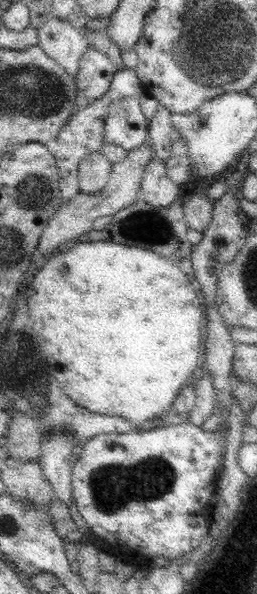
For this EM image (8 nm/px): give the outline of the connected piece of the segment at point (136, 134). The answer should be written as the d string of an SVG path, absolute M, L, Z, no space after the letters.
M121 97L107 107L103 121L103 141L119 145L128 152L141 147L149 135L139 97Z

